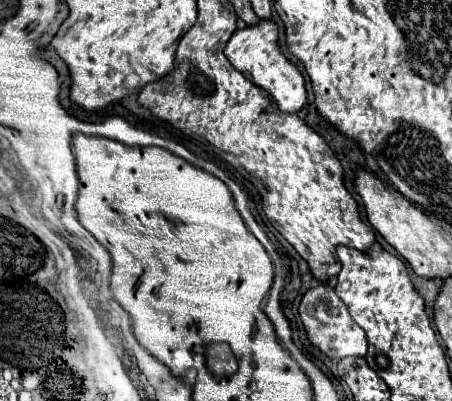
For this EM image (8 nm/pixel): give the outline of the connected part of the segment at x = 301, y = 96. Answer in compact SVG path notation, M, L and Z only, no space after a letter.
M261 20L255 26L237 28L225 46L225 56L245 78L249 78L255 86L267 90L281 112L299 112L307 100L305 80L299 68L281 54L277 46L277 34L279 30L273 20Z

